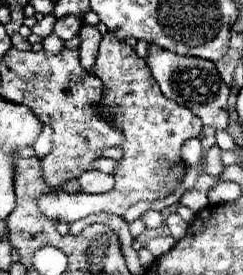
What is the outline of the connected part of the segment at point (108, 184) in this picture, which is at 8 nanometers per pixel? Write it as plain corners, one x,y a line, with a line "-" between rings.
84,171
84,175
80,175
78,181
84,193
106,193
114,187
114,177
102,171

